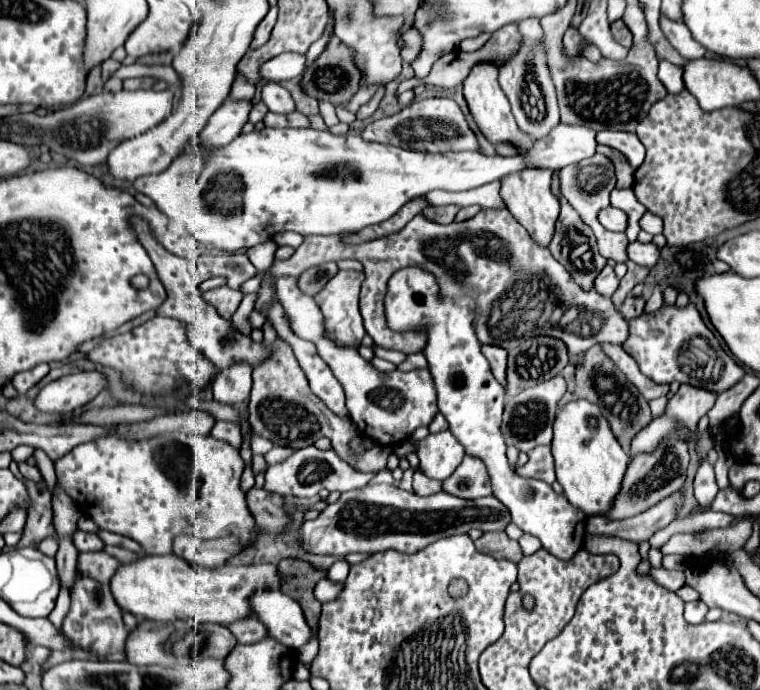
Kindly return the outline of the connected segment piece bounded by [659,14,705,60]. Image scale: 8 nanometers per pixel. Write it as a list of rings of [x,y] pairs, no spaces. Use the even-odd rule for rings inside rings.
[[[665,14],[659,16],[659,26],[665,34],[665,38],[669,40],[669,44],[683,56],[683,58],[689,58],[689,60],[695,60],[695,58],[701,58],[705,54],[705,48],[693,40],[689,28],[681,22],[675,22],[671,18],[667,18]]]

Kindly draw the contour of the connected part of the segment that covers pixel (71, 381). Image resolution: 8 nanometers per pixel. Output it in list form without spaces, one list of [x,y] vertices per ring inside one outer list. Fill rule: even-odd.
[[[79,372],[61,376],[39,390],[35,408],[47,414],[71,414],[91,402],[105,388],[105,378],[99,372]]]

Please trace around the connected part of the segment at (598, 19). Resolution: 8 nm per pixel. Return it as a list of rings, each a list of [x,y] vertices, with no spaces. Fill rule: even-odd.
[[[589,12],[589,16],[581,22],[577,28],[583,38],[587,38],[591,44],[601,46],[601,52],[607,52],[607,58],[611,60],[623,60],[627,56],[627,48],[615,42],[609,22],[603,12]]]

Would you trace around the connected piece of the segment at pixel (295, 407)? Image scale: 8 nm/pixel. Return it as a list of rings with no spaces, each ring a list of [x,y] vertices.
[[[277,340],[275,354],[271,362],[261,364],[253,370],[253,390],[247,404],[247,422],[255,434],[261,438],[271,440],[277,446],[287,446],[299,450],[303,446],[313,444],[317,438],[329,438],[333,448],[347,460],[355,470],[361,472],[379,472],[387,466],[387,458],[392,449],[389,446],[377,445],[372,453],[363,453],[363,456],[353,456],[349,452],[349,440],[355,436],[355,422],[351,418],[339,418],[333,414],[311,390],[299,362],[293,356],[293,350],[287,342]]]

